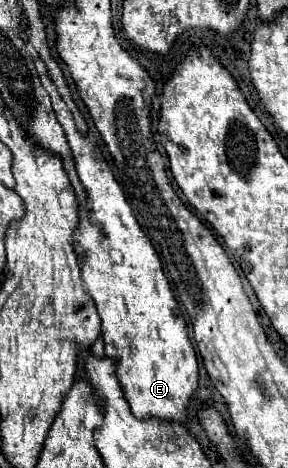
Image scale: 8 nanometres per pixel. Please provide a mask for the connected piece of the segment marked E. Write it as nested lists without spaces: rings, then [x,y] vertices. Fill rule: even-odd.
[[[38,55],[32,57],[38,75],[52,99],[58,123],[64,127],[74,167],[86,193],[86,201],[78,205],[78,227],[72,237],[86,289],[102,317],[106,355],[118,361],[116,373],[134,417],[158,417],[184,425],[188,403],[192,401],[192,393],[198,387],[198,361],[188,339],[182,311],[164,275],[160,257],[150,239],[140,229],[122,187],[102,157],[102,151],[92,139],[78,131],[68,105],[62,101],[46,71],[44,61]],[[112,251],[120,251],[124,259],[112,259]]]

